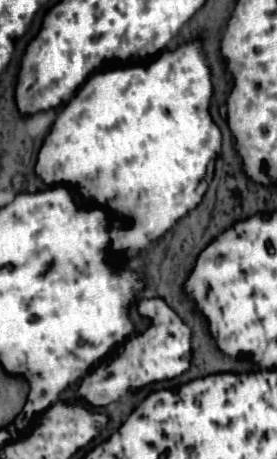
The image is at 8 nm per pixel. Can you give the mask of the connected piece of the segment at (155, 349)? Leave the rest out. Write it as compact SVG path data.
M150 298L138 302L138 312L152 320L152 324L142 332L124 342L124 350L116 352L116 356L104 358L92 372L82 378L78 388L78 396L86 400L90 406L108 406L120 396L128 394L132 388L142 388L150 382L172 380L184 374L190 368L192 358L192 332L188 324L166 304L162 298Z

